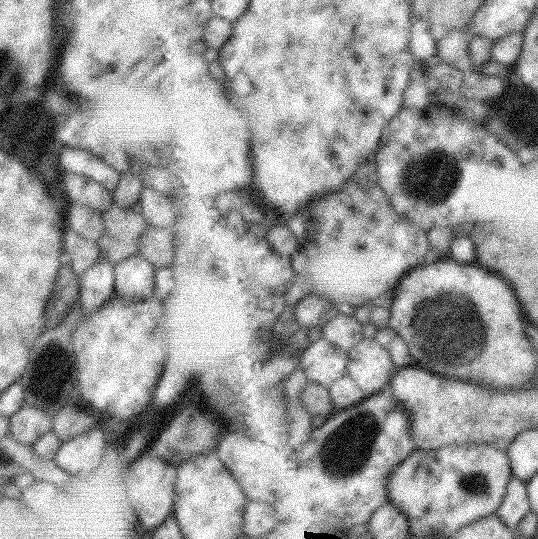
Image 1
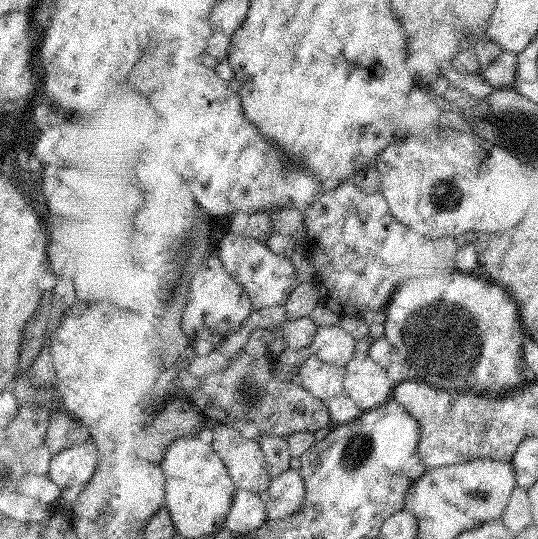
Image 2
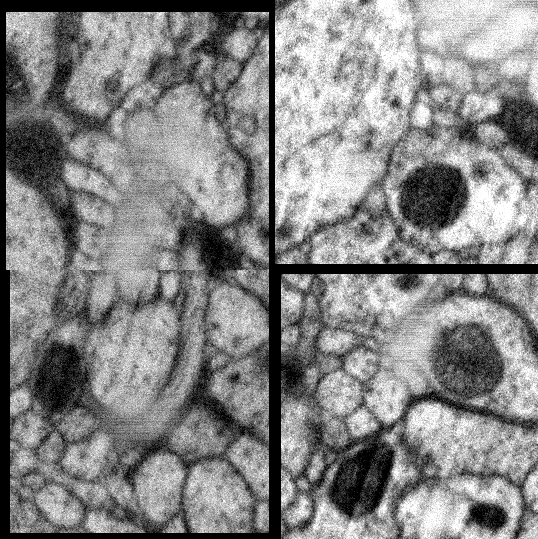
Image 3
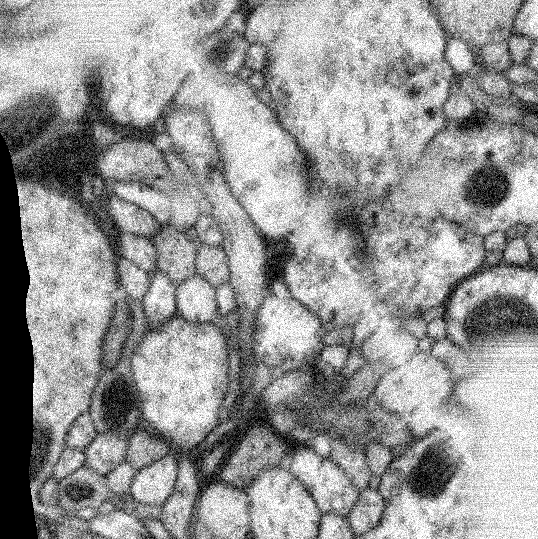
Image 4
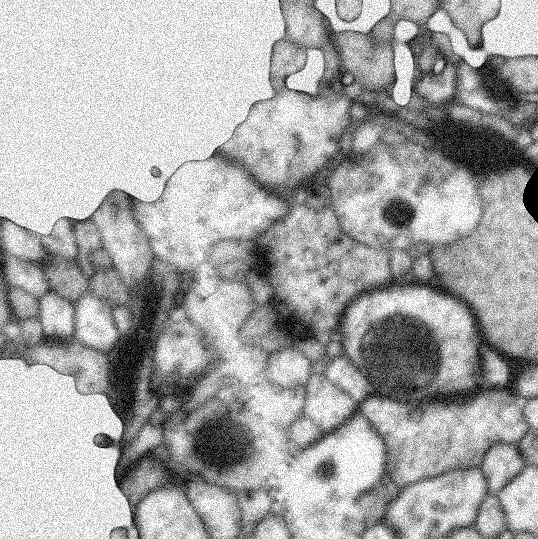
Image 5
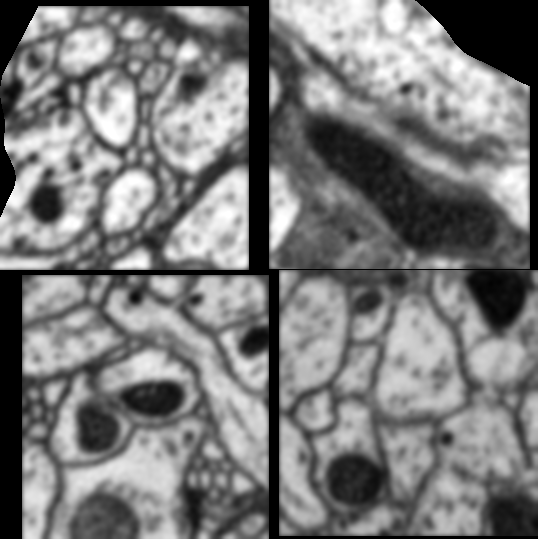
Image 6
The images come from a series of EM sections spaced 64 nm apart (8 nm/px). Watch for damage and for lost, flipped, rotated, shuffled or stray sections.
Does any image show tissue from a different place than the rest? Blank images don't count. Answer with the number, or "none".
6

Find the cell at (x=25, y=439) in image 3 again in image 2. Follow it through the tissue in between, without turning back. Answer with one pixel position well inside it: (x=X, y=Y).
(x=30, y=430)

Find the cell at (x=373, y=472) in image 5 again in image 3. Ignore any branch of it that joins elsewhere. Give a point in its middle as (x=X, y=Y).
(x=354, y=518)

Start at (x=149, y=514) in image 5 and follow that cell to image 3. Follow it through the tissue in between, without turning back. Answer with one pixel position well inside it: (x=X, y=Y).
(x=220, y=509)

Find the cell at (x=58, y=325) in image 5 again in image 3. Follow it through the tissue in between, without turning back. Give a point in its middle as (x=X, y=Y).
(x=104, y=294)

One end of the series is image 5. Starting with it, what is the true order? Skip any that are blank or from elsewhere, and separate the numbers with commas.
5, 2, 4, 1, 3

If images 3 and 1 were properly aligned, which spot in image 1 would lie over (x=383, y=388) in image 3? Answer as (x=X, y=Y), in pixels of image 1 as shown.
(x=370, y=358)

